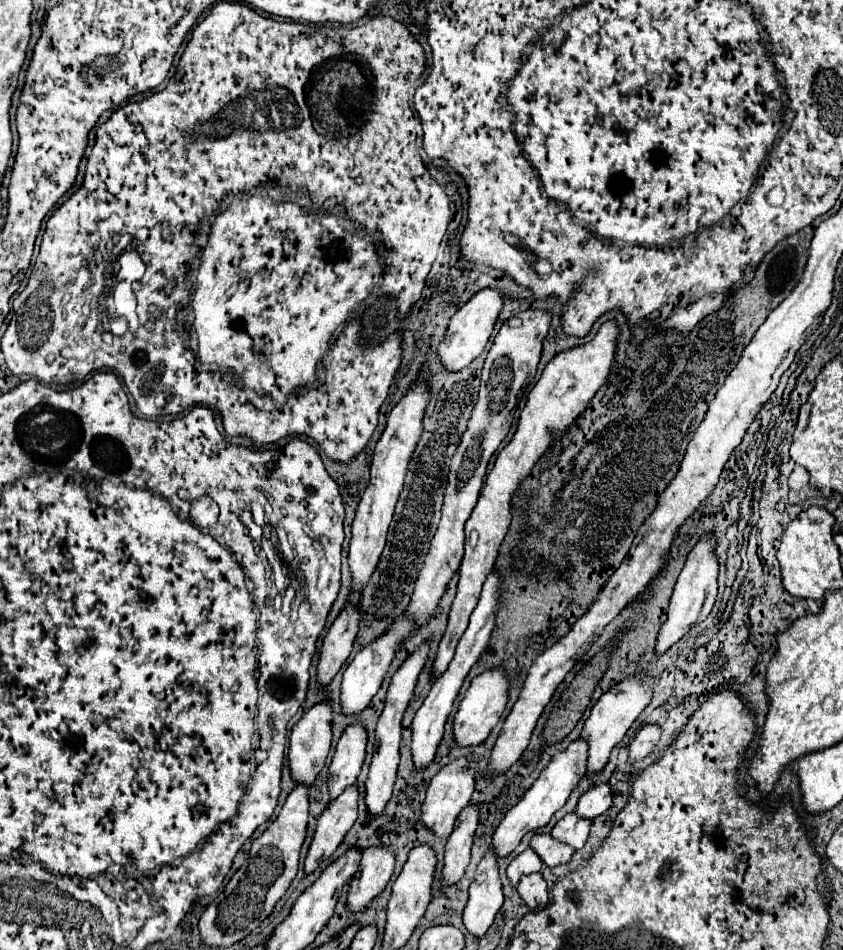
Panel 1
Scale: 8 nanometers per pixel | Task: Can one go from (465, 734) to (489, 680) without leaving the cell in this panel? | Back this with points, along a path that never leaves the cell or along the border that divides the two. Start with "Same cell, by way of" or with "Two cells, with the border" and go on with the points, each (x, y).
Same cell, by way of (479, 709)

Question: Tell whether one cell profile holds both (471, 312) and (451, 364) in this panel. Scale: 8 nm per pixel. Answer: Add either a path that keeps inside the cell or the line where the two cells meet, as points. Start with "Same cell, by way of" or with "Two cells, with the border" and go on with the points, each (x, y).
Same cell, by way of (462, 348)

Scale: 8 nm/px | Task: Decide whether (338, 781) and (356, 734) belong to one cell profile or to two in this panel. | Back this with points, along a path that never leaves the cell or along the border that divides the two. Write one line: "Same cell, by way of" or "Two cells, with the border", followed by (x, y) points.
Same cell, by way of (346, 771)

